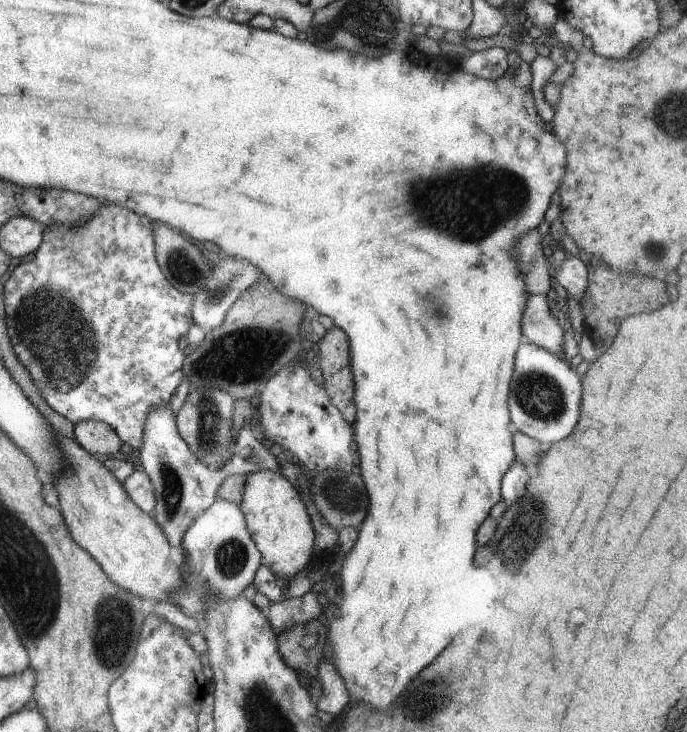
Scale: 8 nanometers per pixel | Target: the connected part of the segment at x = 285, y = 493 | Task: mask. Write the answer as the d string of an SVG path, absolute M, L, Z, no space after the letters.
M259 471L247 475L247 482L243 491L243 500L239 505L244 512L248 532L252 541L261 553L263 564L280 579L291 581L304 574L304 568L313 560L316 534L307 504L295 484L273 471Z

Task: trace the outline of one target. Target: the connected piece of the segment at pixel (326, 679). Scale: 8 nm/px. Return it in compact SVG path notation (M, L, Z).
M326 656L317 667L318 675L316 680L322 686L320 710L330 712L330 714L340 714L348 704L348 692L344 688L342 678L336 674L336 668L328 660L329 658Z

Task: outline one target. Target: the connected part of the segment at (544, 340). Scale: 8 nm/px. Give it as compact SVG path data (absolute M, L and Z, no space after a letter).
M530 295L521 319L524 342L530 342L551 354L562 358L561 347L564 332L550 313L546 296Z

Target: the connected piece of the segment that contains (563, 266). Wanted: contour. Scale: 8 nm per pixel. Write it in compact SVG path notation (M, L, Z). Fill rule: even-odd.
M565 253L559 255L555 261L558 268L556 272L558 286L566 289L566 292L579 302L589 284L587 267L580 258Z

